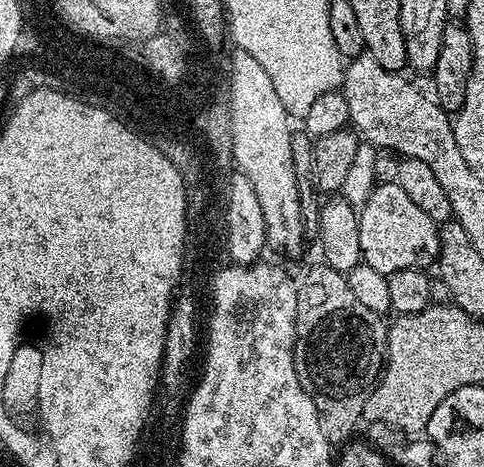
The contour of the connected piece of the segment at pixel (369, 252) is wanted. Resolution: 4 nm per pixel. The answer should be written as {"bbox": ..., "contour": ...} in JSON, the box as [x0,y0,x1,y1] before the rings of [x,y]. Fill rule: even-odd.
{"bbox":[358,182,438,275],"contour":[[[395,182],[375,184],[372,195],[358,209],[362,261],[387,275],[405,269],[429,270],[438,259],[438,225]]]}

